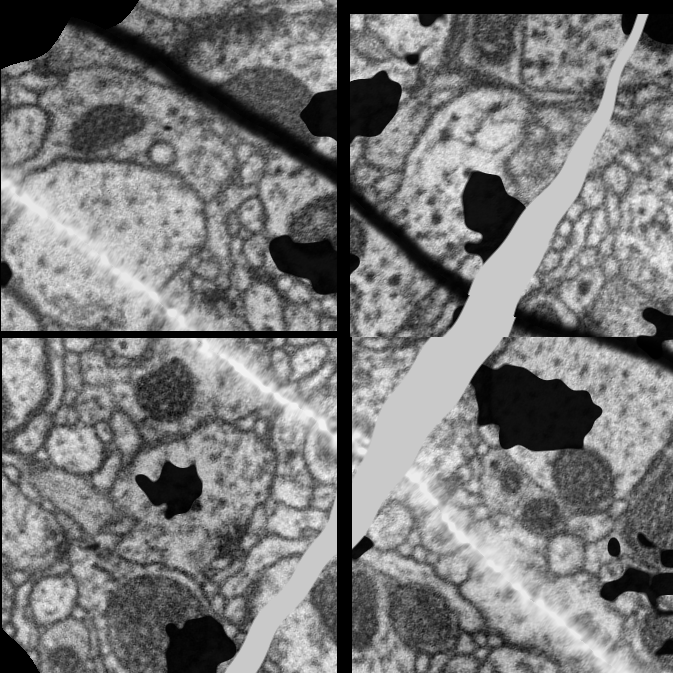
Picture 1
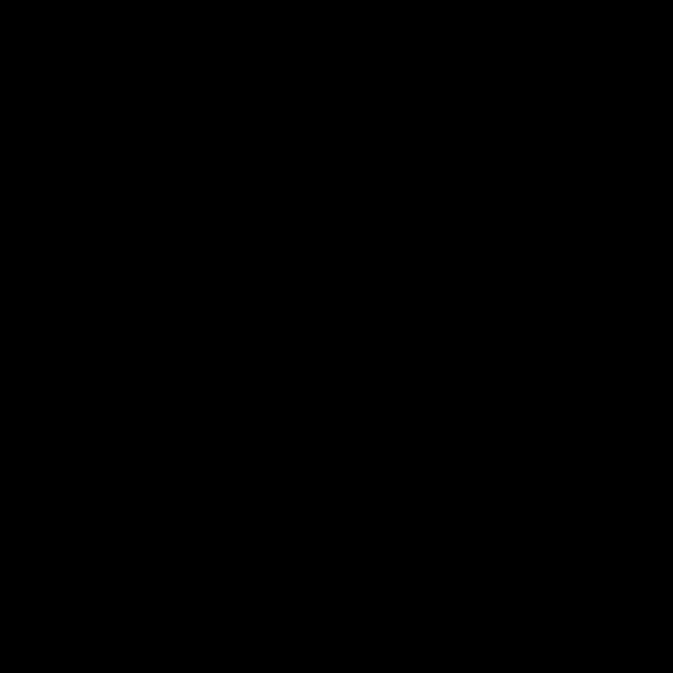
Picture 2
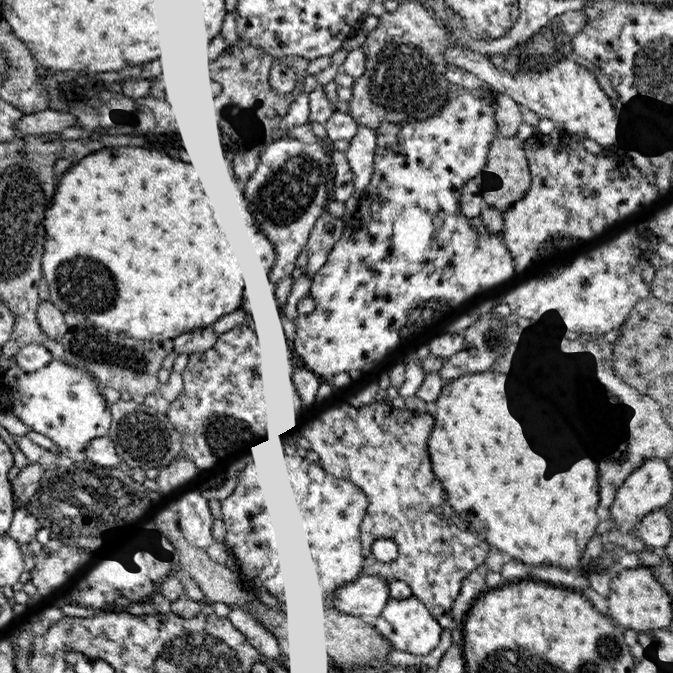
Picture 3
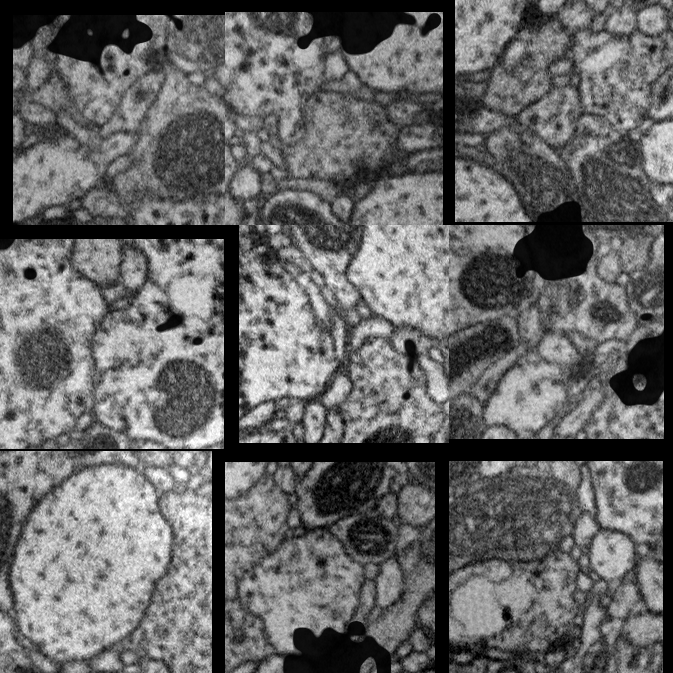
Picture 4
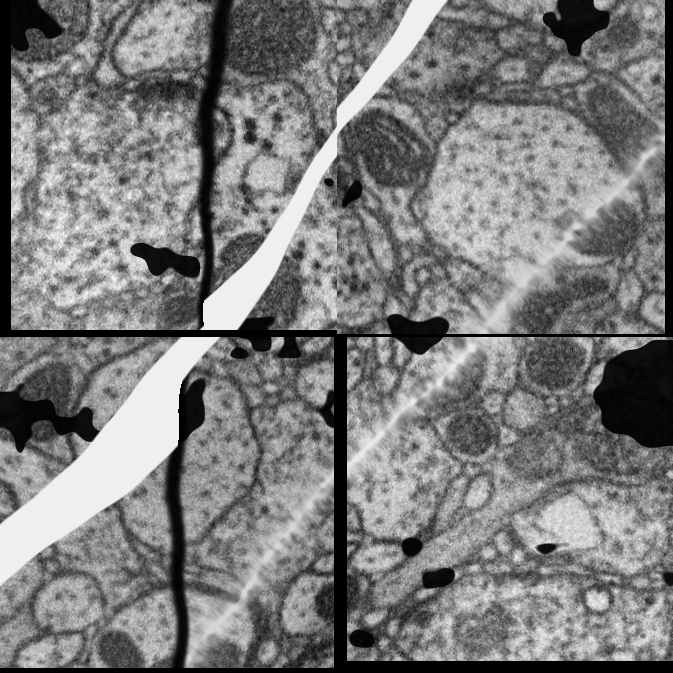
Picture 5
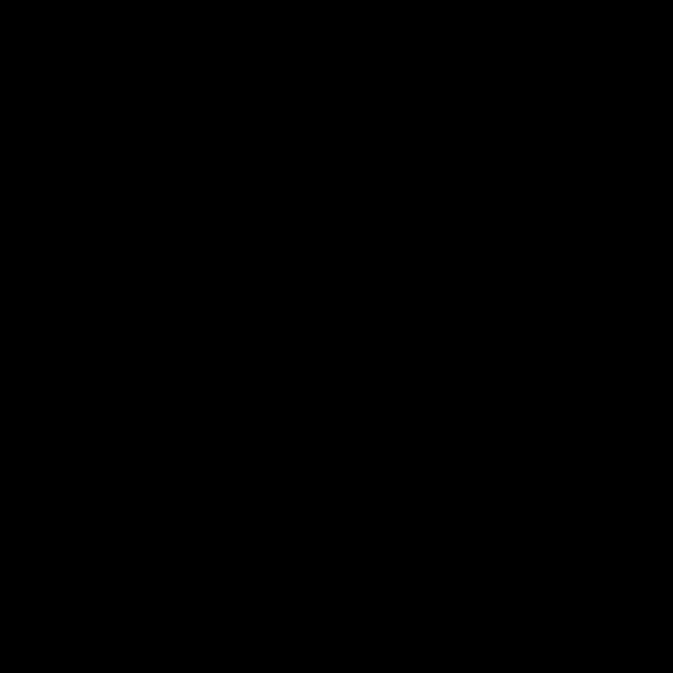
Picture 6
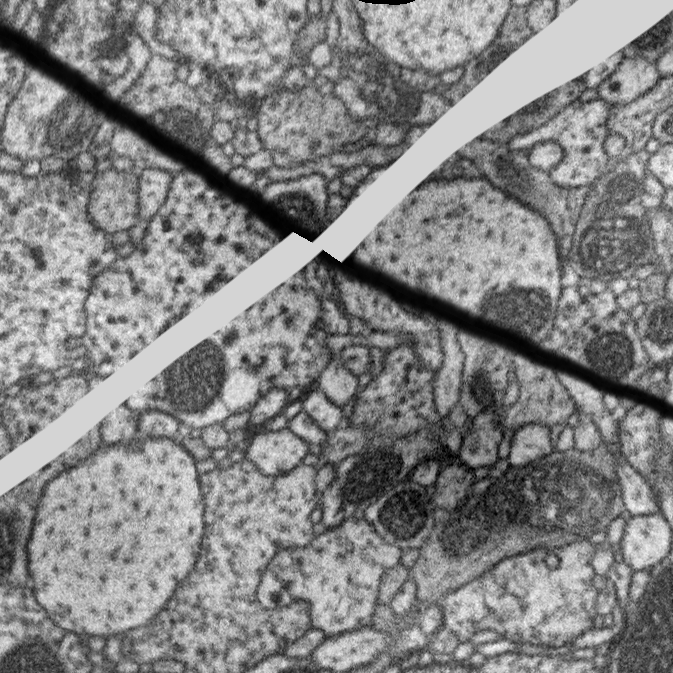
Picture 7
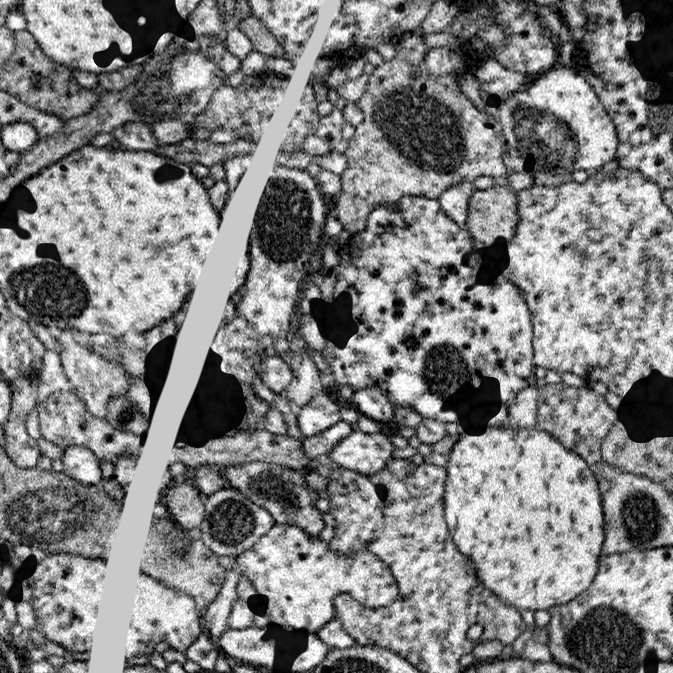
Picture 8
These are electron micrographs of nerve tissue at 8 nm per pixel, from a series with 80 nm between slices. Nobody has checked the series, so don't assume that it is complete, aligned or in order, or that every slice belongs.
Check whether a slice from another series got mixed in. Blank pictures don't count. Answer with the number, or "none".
none

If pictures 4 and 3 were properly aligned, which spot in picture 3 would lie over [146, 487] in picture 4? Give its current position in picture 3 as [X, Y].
[437, 398]

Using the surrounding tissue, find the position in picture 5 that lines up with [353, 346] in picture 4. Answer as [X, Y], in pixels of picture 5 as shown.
[405, 280]

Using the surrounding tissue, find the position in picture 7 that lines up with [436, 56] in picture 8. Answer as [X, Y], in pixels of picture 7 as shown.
[139, 80]

